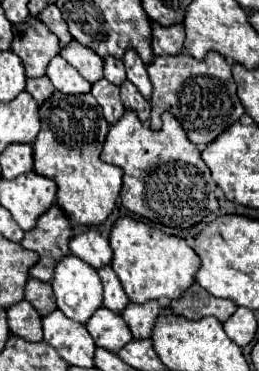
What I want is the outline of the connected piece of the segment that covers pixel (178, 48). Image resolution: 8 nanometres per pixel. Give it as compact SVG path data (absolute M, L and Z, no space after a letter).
M153 23L151 31L153 31L153 55L183 53L183 41L185 41L183 25L171 25L165 29L165 27Z

